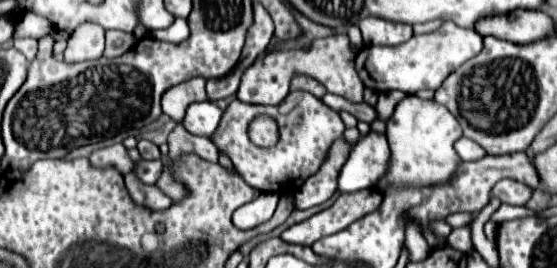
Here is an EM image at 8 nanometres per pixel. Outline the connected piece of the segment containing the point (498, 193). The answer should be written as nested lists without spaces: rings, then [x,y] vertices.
[[[510,178],[500,180],[500,184],[496,184],[492,188],[492,196],[496,196],[504,204],[514,204],[514,206],[524,206],[528,202],[530,194],[532,194],[532,188],[528,188],[522,182],[510,180]]]

